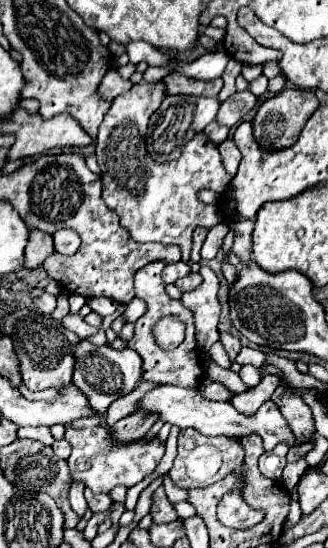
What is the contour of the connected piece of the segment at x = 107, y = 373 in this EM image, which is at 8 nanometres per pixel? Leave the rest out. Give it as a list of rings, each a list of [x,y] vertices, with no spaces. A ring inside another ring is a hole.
[[[81,339],[81,341],[75,345],[75,349],[73,349],[73,357],[75,357],[73,383],[75,383],[85,395],[89,395],[91,405],[93,405],[99,413],[103,413],[105,409],[109,409],[109,405],[111,405],[115,399],[123,397],[121,387],[127,387],[127,393],[131,393],[131,391],[137,387],[139,379],[141,379],[141,357],[139,357],[133,349],[129,349],[129,347],[125,347],[125,349],[119,351],[119,349],[113,349],[113,347],[109,347],[109,345],[97,347],[97,345],[93,345],[91,341]]]

